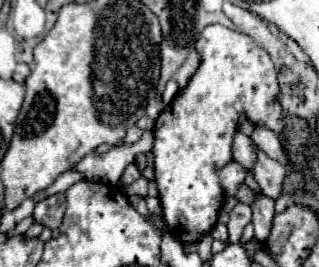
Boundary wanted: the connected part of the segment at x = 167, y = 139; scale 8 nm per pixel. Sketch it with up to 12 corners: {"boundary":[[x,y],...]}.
{"boundary":[[207,26],[201,66],[155,122],[155,182],[179,242],[217,222],[237,118],[281,136],[277,72]]}

